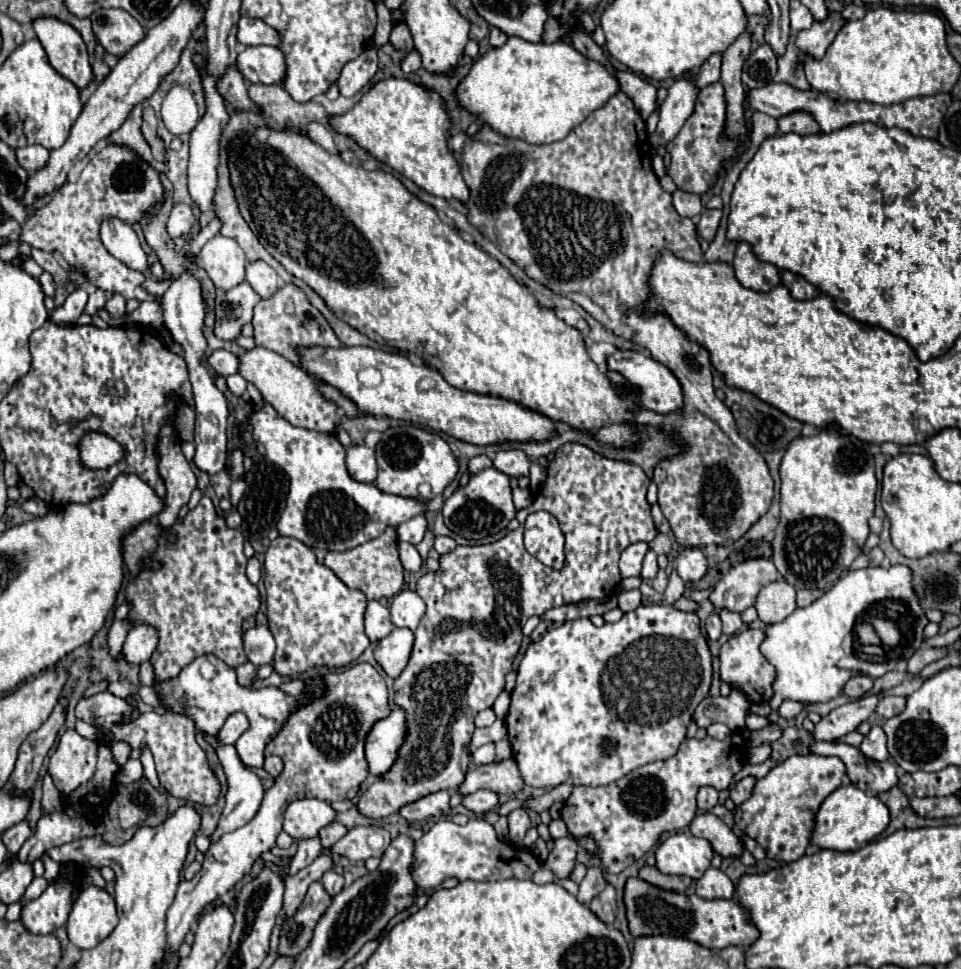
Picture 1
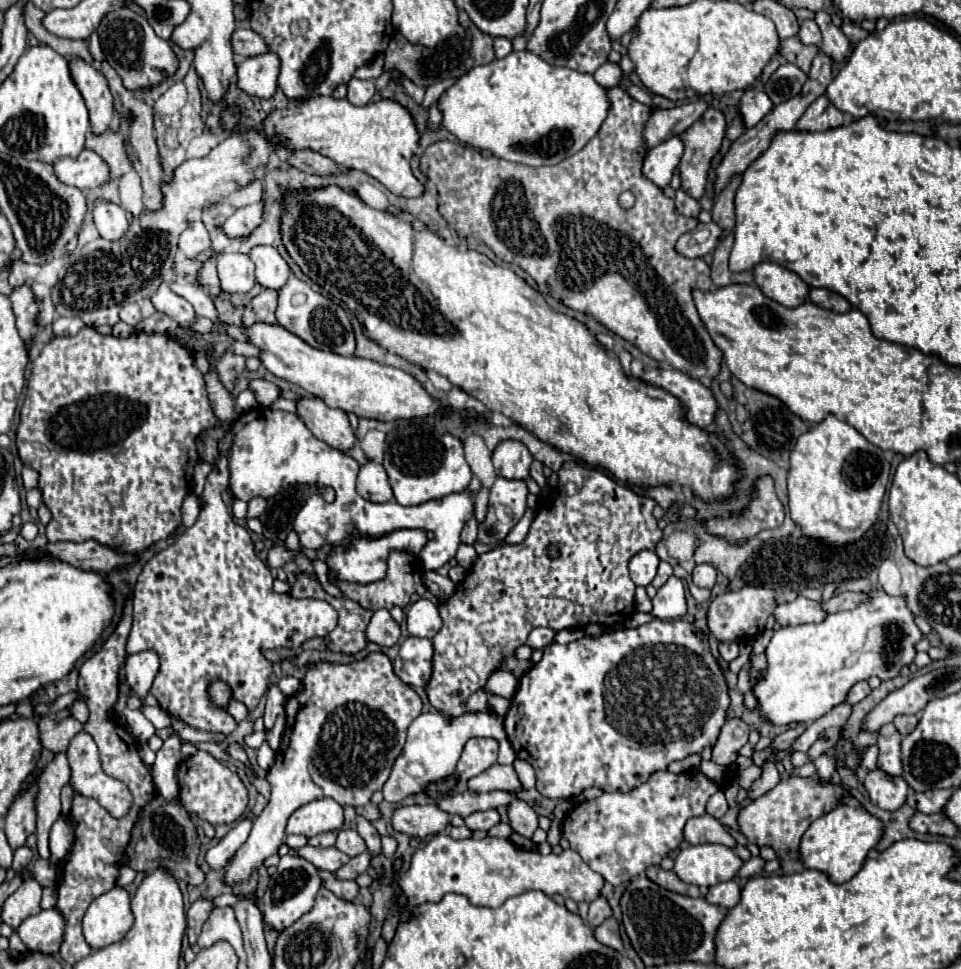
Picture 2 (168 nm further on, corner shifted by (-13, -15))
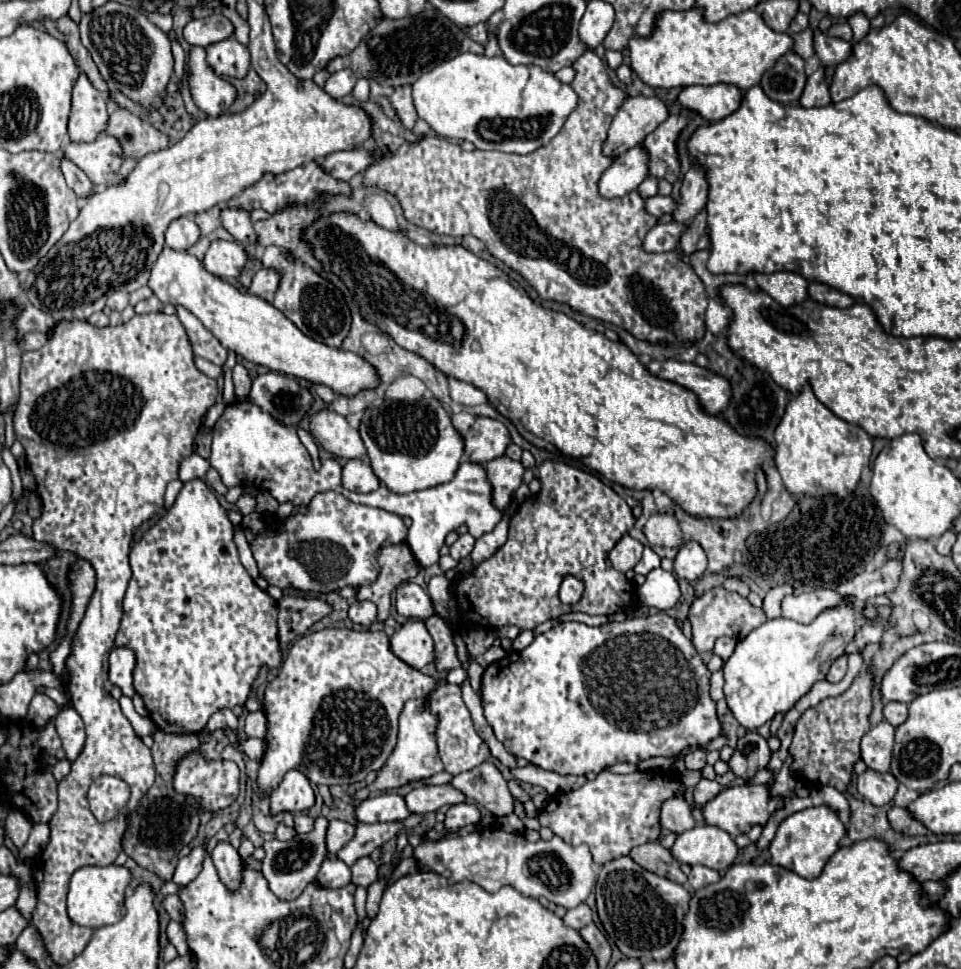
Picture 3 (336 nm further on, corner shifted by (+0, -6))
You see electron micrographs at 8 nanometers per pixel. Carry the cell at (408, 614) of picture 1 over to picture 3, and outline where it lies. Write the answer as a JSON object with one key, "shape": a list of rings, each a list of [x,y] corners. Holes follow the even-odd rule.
{"shape":[[[402,582],[402,586],[396,588],[396,610],[402,618],[418,620],[426,620],[434,614],[434,606],[428,592],[412,582]]]}

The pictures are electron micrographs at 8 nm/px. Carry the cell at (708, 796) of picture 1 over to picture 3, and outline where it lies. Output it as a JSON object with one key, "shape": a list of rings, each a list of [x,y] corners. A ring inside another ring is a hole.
{"shape":[[[702,778],[696,788],[694,788],[694,802],[696,804],[706,804],[710,802],[718,792],[722,790],[722,786],[716,782],[716,780],[706,780]]]}

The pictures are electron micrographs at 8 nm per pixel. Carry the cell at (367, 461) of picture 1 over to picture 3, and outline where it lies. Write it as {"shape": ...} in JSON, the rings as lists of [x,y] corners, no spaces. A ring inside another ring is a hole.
{"shape":[[[354,458],[354,460],[348,460],[344,464],[344,470],[342,470],[342,486],[348,488],[350,492],[368,494],[368,492],[378,490],[380,488],[380,482],[374,476],[374,472],[372,472],[372,468],[370,468],[370,464],[366,460]]]}

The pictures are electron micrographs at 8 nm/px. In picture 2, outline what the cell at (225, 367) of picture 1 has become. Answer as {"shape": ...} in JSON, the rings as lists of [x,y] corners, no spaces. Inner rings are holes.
{"shape":[[[255,379],[255,381],[251,381],[249,389],[257,395],[257,401],[259,401],[259,405],[263,405],[263,407],[269,407],[277,397],[281,397],[281,389],[279,389],[275,383],[269,383],[269,381],[265,381],[265,379]]]}

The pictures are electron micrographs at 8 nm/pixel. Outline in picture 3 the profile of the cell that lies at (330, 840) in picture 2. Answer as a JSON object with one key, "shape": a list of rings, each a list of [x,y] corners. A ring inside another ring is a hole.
{"shape":[[[294,814],[294,828],[298,830],[298,834],[306,834],[314,830],[314,818],[306,816],[306,814]]]}

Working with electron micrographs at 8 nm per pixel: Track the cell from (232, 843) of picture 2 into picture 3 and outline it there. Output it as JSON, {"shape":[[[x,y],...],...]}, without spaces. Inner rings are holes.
{"shape":[[[204,846],[192,848],[188,856],[180,858],[180,862],[178,862],[178,866],[176,866],[176,872],[174,872],[174,878],[172,878],[172,880],[174,880],[176,884],[180,884],[180,886],[190,884],[190,882],[200,874],[202,862],[204,862],[206,854],[208,854],[208,852],[206,852]]]}

